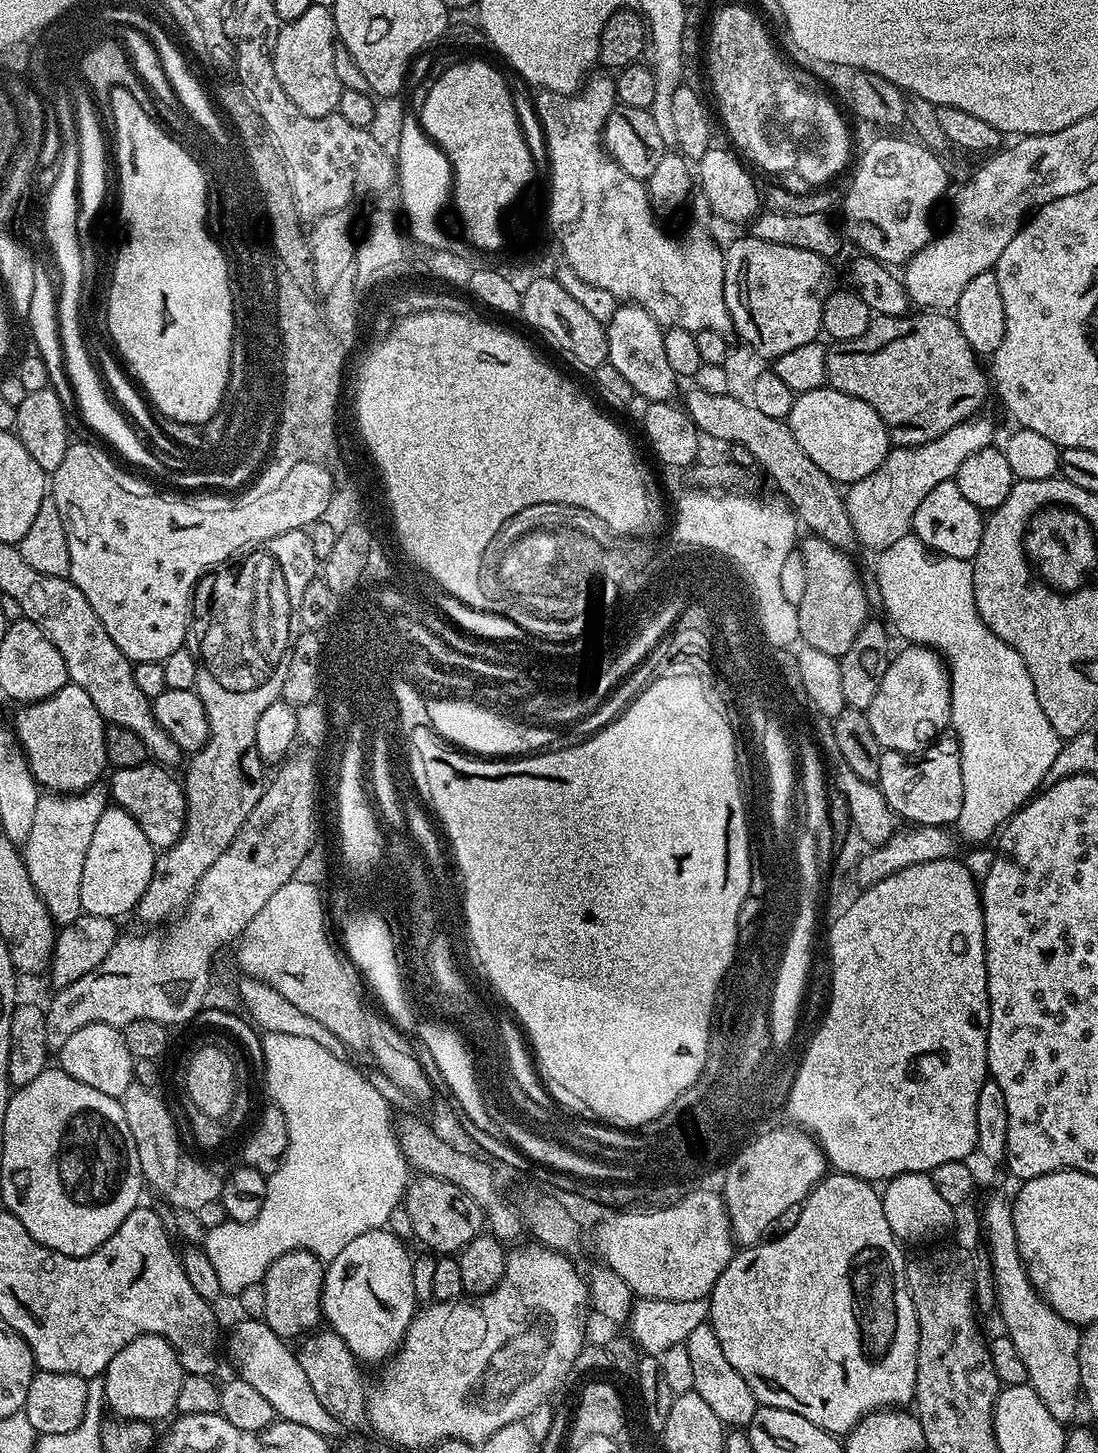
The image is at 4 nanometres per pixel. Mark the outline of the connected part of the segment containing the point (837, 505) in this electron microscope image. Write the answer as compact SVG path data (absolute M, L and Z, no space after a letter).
M689 388L682 399L682 407L700 433L707 439L709 436L712 440L725 440L728 446L746 446L749 457L764 467L765 474L782 492L781 497L803 527L805 525L813 535L822 537L836 548L850 550L855 547L853 527L839 485L807 457L785 421L769 418L762 410L753 408L747 399L739 400L736 394L706 394L701 388Z

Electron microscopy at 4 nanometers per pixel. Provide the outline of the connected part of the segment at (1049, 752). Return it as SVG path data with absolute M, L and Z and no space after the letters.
M909 534L898 538L894 546L890 546L885 552L879 553L876 564L876 584L880 587L880 600L884 603L884 612L892 619L891 627L901 632L905 636L905 641L911 642L916 646L925 648L935 648L939 651L941 657L946 658L948 665L948 674L952 682L952 718L950 721L951 731L960 742L960 761L962 762L962 814L956 819L955 827L960 828L959 835L965 836L968 840L988 840L997 835L1003 829L1004 825L1012 819L1015 812L1020 811L1029 800L1038 792L1046 778L1046 770L1050 770L1050 765L1054 763L1054 758L1058 758L1062 738L1050 726L1046 714L1042 714L1042 706L1038 702L1038 694L1034 694L1034 682L1030 678L1030 670L1026 662L998 634L994 634L982 622L978 614L978 606L974 602L974 578L972 577L972 566L969 561L950 558L949 556L936 556L929 549L924 547L923 542L914 534Z

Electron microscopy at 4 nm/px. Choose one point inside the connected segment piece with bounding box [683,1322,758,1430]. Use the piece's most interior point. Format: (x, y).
(722, 1388)

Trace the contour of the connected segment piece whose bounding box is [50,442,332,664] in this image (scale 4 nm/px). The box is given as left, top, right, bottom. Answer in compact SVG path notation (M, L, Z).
M72 442L69 443L66 450L66 458L62 458L62 466L58 466L56 472L50 476L50 499L58 506L58 512L62 514L62 522L66 526L68 535L68 545L70 546L70 570L68 576L72 584L86 594L86 602L94 606L94 614L106 626L106 634L114 638L118 650L127 656L133 662L141 664L150 664L153 662L163 662L167 656L174 654L174 650L185 647L188 636L188 615L192 612L192 591L196 588L196 583L207 577L223 560L228 560L232 555L243 553L249 546L265 544L270 538L278 538L278 534L287 532L298 532L307 529L321 521L326 511L326 506L330 503L332 490L332 476L324 465L315 460L302 461L299 464L291 465L289 471L281 478L277 484L272 484L269 488L248 488L245 492L240 492L237 496L216 496L209 502L208 508L204 504L199 504L196 500L183 500L183 495L172 494L176 496L167 496L164 492L155 492L144 480L139 480L136 476L131 476L128 472L123 472L102 449L96 445L96 442Z

